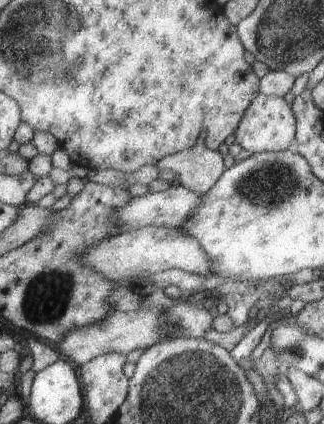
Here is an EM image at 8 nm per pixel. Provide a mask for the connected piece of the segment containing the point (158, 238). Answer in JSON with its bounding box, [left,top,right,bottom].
[84,226,212,280]

